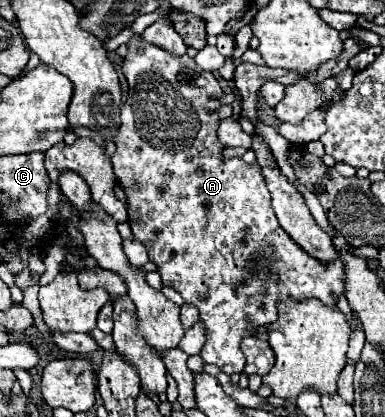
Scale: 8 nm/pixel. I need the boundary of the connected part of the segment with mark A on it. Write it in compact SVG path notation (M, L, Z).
M133 34L133 38L127 42L127 48L129 48L129 52L127 52L127 56L123 60L123 68L121 70L125 74L127 82L129 82L129 96L127 96L127 102L123 104L123 108L121 108L121 126L119 126L119 132L115 136L117 150L115 150L113 158L111 158L117 182L119 182L119 186L125 192L125 206L127 206L127 216L129 216L127 222L131 226L133 236L147 248L149 260L157 266L157 272L161 274L163 284L173 288L173 290L177 290L187 304L197 306L201 322L207 328L207 342L205 342L205 346L201 350L203 362L217 364L229 376L231 374L241 374L243 368L245 368L245 354L241 352L241 340L251 336L251 328L259 328L263 324L269 324L269 322L277 320L277 302L279 300L285 300L285 298L295 298L295 300L319 298L325 304L337 304L337 298L343 296L343 288L345 288L343 262L337 258L337 260L333 260L329 264L321 264L319 260L307 256L301 248L297 248L297 244L291 240L291 236L287 236L287 232L283 232L283 228L279 228L279 222L275 220L275 212L271 212L271 194L267 192L267 186L265 186L265 180L263 180L259 164L251 166L251 164L243 162L241 158L225 160L221 156L225 146L219 144L219 138L217 138L217 128L219 128L217 110L221 106L219 98L221 98L223 90L221 90L217 78L211 72L201 70L195 64L195 60L189 58L187 54L175 56L171 52L163 52L163 48L159 48L155 44L143 42L143 38L139 34Z

